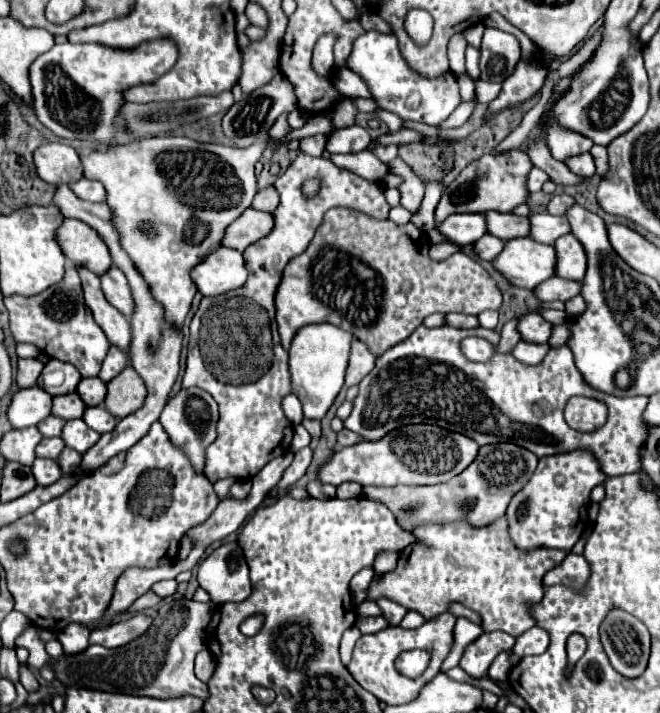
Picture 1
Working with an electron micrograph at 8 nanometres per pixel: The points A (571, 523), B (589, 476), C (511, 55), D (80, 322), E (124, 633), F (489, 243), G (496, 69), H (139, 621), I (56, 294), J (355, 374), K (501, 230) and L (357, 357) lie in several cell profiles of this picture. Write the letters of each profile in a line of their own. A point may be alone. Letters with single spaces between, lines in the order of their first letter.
A B
C G
D I
E H
F
J L
K

